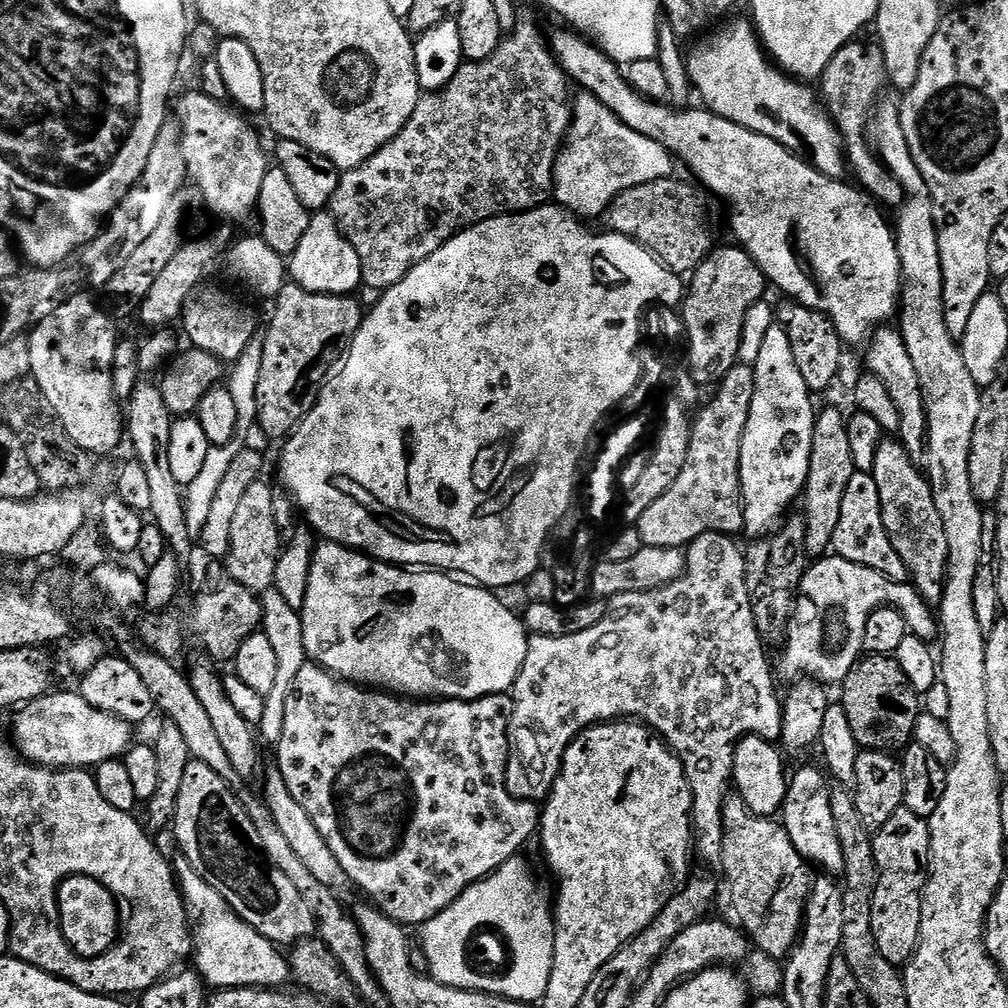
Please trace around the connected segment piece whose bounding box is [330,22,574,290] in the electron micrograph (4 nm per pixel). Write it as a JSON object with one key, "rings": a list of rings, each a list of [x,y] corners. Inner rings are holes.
{"rings":[[[520,22],[507,38],[501,39],[498,50],[494,50],[490,58],[461,64],[458,74],[454,74],[447,88],[443,88],[440,92],[421,95],[410,122],[406,122],[399,136],[395,136],[386,146],[382,146],[378,154],[362,162],[362,166],[349,168],[341,175],[340,185],[330,205],[330,215],[336,219],[336,227],[350,242],[350,246],[358,250],[358,262],[362,262],[364,284],[377,290],[394,286],[402,282],[402,278],[406,278],[411,268],[418,266],[418,262],[430,258],[434,250],[441,248],[457,232],[472,228],[483,220],[489,220],[495,216],[511,216],[513,212],[528,212],[532,208],[539,208],[540,205],[549,203],[554,196],[556,157],[560,155],[561,147],[568,135],[568,128],[572,124],[574,96],[573,93],[568,93],[568,88],[570,89],[569,78],[552,55],[546,43],[546,36],[540,33],[539,26]]]}

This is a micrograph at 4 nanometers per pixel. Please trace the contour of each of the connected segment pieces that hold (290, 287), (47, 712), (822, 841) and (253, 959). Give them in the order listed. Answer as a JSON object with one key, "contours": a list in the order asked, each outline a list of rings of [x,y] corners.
{"contours":[[[[291,282],[285,283],[276,296],[272,321],[262,332],[264,345],[255,423],[277,442],[296,431],[306,413],[316,405],[316,399],[334,369],[343,361],[346,349],[366,315],[356,299],[355,295],[314,294]]],[[[79,691],[56,692],[33,700],[21,707],[12,724],[11,739],[14,747],[25,760],[40,765],[41,768],[83,768],[95,769],[96,765],[107,760],[119,760],[134,743],[133,725],[124,720],[114,718],[102,710],[94,710],[86,698],[80,696]]],[[[823,767],[800,768],[791,773],[788,782],[788,793],[782,809],[782,823],[786,834],[790,834],[790,842],[794,842],[794,850],[809,865],[824,868],[825,873],[840,874],[844,870],[842,842],[838,840],[838,830],[834,826],[834,813],[830,806],[830,794],[833,785]]],[[[177,859],[174,864],[174,871],[180,886],[180,895],[184,897],[184,907],[187,908],[191,920],[192,943],[194,945],[194,960],[196,956],[195,971],[199,972],[200,979],[212,990],[223,990],[226,988],[275,988],[277,990],[285,987],[284,983],[289,983],[292,975],[289,965],[289,957],[277,945],[272,944],[254,930],[238,915],[231,906],[203,880],[198,873],[190,866],[186,859]]]]}

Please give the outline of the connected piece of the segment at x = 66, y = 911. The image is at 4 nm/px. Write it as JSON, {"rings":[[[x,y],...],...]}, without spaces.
{"rings":[[[70,876],[60,883],[56,894],[60,929],[66,942],[79,956],[94,958],[109,952],[121,931],[118,901],[112,892],[89,876]]]}

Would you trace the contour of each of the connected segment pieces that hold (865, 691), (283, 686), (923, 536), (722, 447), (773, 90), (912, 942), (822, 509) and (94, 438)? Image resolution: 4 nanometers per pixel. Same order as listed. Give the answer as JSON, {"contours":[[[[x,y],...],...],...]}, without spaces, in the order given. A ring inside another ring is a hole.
{"contours":[[[[871,654],[857,659],[842,682],[843,688],[842,703],[846,718],[850,718],[850,727],[861,749],[896,754],[913,743],[916,723],[922,711],[922,696],[914,690],[914,686],[910,686],[896,659]]],[[[274,587],[261,593],[261,604],[263,606],[263,622],[261,629],[273,645],[277,654],[278,671],[277,681],[274,682],[274,688],[268,697],[265,697],[265,713],[262,716],[262,722],[258,725],[258,732],[261,739],[270,742],[269,745],[275,746],[280,743],[282,738],[282,729],[285,722],[285,704],[291,695],[293,682],[298,676],[298,671],[302,666],[308,663],[307,652],[305,650],[305,631],[302,630],[300,612],[291,608],[282,597],[280,592]]],[[[885,438],[880,443],[871,473],[874,482],[878,482],[882,522],[894,550],[898,550],[898,558],[902,558],[908,568],[910,582],[929,604],[939,605],[948,569],[948,547],[946,529],[942,527],[938,506],[934,506],[927,475],[896,438]]],[[[738,362],[730,370],[730,374],[726,374],[726,378],[722,378],[719,384],[715,385],[712,401],[705,403],[703,407],[697,411],[692,422],[692,433],[690,434],[690,451],[686,454],[686,466],[682,466],[682,474],[678,474],[678,479],[674,481],[674,486],[670,486],[670,490],[666,490],[666,494],[662,498],[658,498],[658,502],[654,502],[654,506],[650,506],[650,510],[646,510],[646,514],[642,514],[642,518],[634,521],[634,526],[638,530],[638,534],[642,538],[645,548],[679,548],[693,544],[696,539],[707,532],[723,532],[725,534],[739,533],[744,527],[744,502],[740,495],[740,459],[742,458],[742,438],[746,434],[746,422],[750,418],[750,406],[754,402],[754,390],[756,389],[756,369],[751,363]]],[[[751,19],[731,20],[720,26],[725,28],[717,27],[705,44],[694,45],[692,52],[690,48],[686,56],[688,76],[695,95],[704,99],[701,100],[703,107],[715,116],[746,126],[766,138],[774,138],[783,148],[799,149],[801,140],[818,171],[839,173],[836,171],[846,164],[844,137],[817,93],[813,89],[812,93],[807,83],[790,78],[787,72],[774,66]]],[[[902,807],[873,835],[874,858],[880,867],[872,903],[874,942],[882,950],[886,962],[903,966],[916,952],[922,926],[924,883],[928,881],[928,858],[932,855],[932,839],[925,817]]],[[[821,407],[816,414],[810,470],[802,493],[802,515],[806,522],[806,550],[809,557],[823,558],[829,555],[834,542],[834,530],[838,530],[838,517],[842,514],[842,498],[846,495],[846,485],[856,472],[845,413],[840,413],[836,408]]],[[[81,294],[70,298],[54,314],[50,314],[41,324],[31,329],[27,337],[30,350],[30,376],[38,382],[42,394],[46,394],[46,402],[54,406],[54,414],[58,422],[70,434],[70,438],[82,450],[101,458],[112,452],[125,439],[126,424],[122,419],[122,404],[117,400],[112,385],[112,363],[116,353],[118,335],[112,329],[112,320],[91,300],[91,295]]]]}

